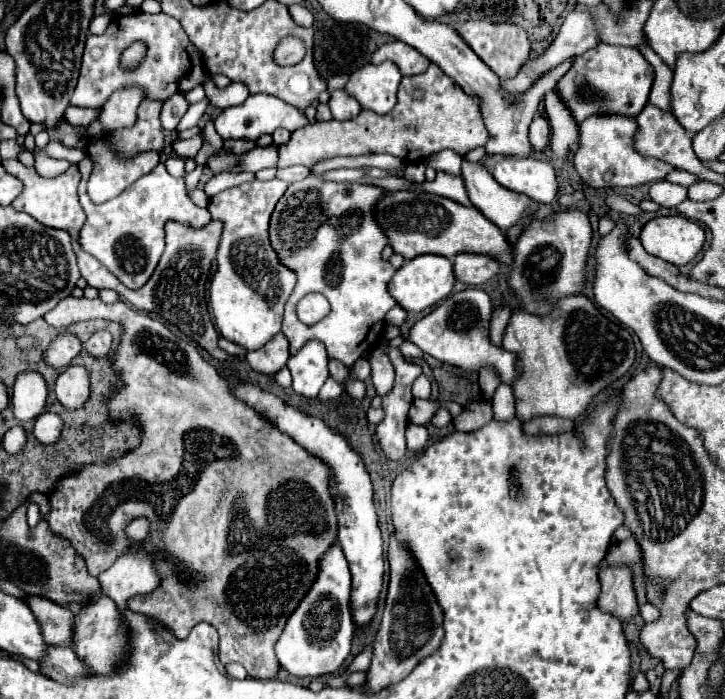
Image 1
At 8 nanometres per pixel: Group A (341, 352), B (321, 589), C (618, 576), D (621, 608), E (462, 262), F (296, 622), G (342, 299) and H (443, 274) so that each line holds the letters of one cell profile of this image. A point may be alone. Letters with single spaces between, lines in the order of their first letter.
A G
B F
C D
E
H

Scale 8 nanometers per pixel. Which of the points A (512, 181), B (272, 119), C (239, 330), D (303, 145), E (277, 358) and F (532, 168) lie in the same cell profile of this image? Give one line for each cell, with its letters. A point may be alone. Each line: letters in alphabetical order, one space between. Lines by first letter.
A F
B
C
D
E

